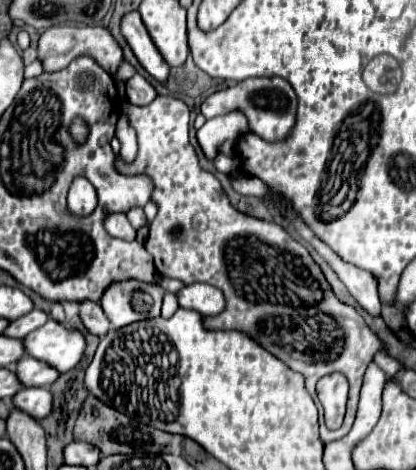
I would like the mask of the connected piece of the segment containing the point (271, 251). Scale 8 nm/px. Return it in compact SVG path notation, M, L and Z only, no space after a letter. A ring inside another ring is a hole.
M158 95L150 105L144 105L144 107L124 101L124 113L128 117L130 127L134 127L134 131L138 135L138 157L130 165L122 163L118 157L116 169L124 175L144 173L154 179L152 197L158 203L158 215L150 223L150 235L146 239L146 249L156 259L158 273L162 277L180 279L186 285L200 281L200 283L218 287L226 297L226 309L218 317L208 317L206 327L208 329L246 331L258 343L266 345L266 349L272 355L276 355L280 361L284 361L290 369L304 375L306 389L318 408L320 439L324 443L328 443L328 441L336 441L336 439L347 435L356 417L364 371L368 369L368 365L376 353L388 353L384 341L364 323L364 319L358 315L358 311L352 305L342 303L334 295L330 283L326 281L322 269L312 259L308 249L304 245L300 245L296 239L292 239L282 225L246 215L230 205L228 195L224 193L220 181L212 173L202 171L198 165L198 155L188 139L190 111L184 101L180 101L176 97L162 97L162 95ZM176 225L182 227L182 237L178 237L178 239L174 239L170 235L170 229ZM328 373L342 373L342 375L346 375L349 382L345 419L343 425L336 431L328 431L324 427L324 410L314 393L318 379L322 379Z

